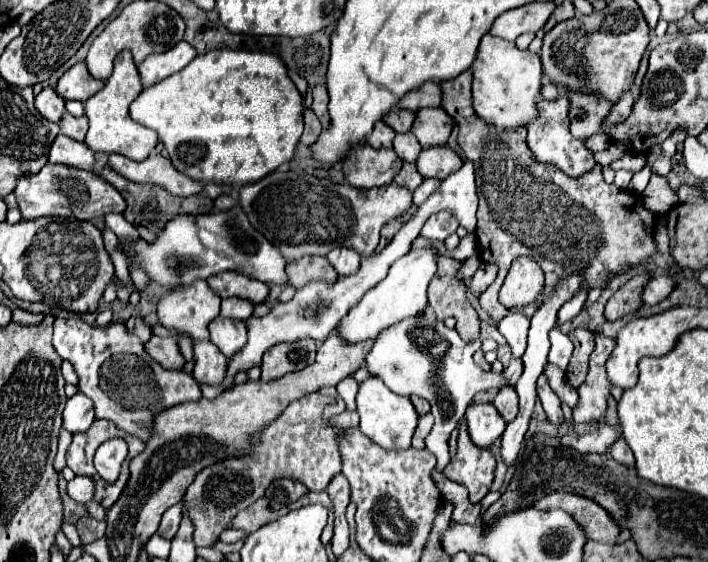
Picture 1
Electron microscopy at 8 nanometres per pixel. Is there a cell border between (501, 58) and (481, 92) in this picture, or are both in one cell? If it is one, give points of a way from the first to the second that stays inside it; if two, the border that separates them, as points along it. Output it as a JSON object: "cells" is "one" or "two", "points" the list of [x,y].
{"cells":"one","points":[[487,75]]}

